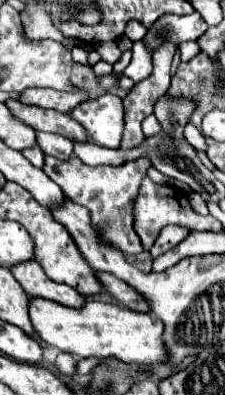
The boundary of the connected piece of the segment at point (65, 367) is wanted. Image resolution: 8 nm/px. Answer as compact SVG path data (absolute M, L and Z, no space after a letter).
M59 354L55 360L55 370L61 376L73 376L75 374L75 358L71 354Z

